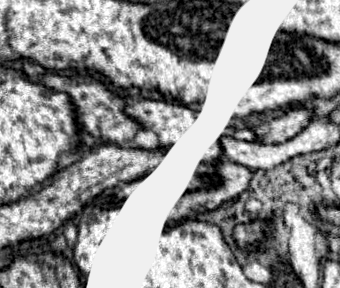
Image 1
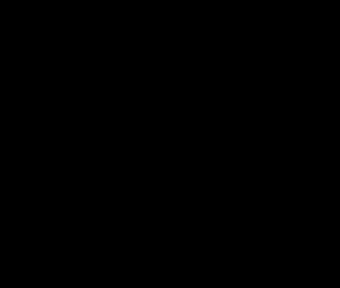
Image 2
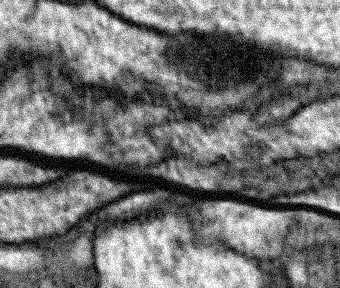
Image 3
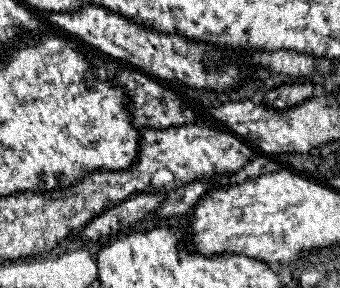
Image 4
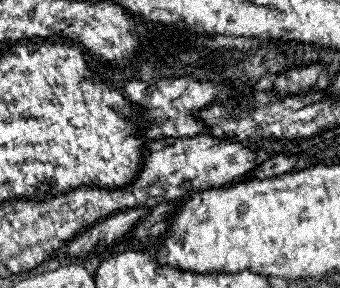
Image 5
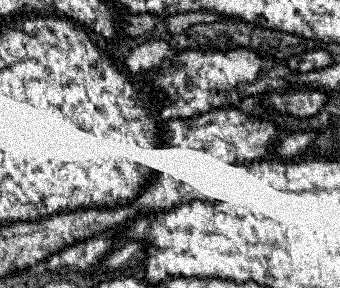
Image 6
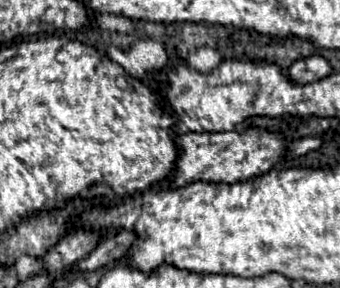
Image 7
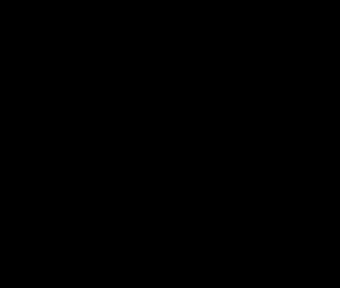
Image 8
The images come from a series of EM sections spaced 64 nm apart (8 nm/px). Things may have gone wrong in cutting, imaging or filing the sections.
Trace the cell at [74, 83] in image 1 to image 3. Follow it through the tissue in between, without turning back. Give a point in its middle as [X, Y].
[127, 125]

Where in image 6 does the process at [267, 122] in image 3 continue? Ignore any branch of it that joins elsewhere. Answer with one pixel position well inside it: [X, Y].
[316, 60]

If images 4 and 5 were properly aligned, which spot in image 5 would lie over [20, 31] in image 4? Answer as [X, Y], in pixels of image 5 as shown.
[11, 41]

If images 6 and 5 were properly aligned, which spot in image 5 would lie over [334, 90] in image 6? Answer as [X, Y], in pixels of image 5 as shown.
[324, 110]

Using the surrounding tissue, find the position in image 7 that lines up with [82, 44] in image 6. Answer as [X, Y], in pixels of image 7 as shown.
[78, 56]

